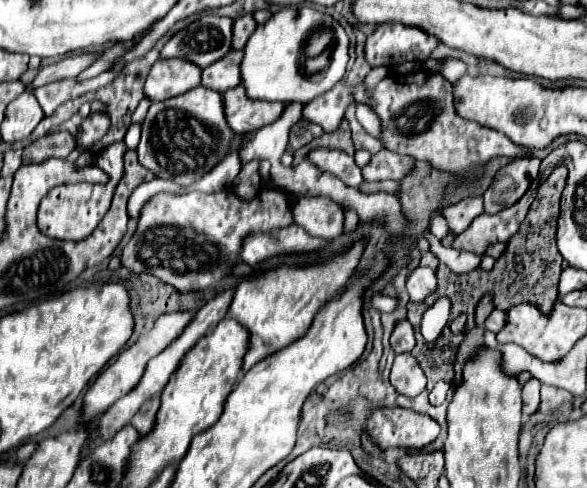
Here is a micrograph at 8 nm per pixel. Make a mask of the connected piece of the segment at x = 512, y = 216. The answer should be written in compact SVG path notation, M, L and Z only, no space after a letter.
M524 195L518 203L514 203L514 207L508 207L498 215L486 215L486 213L478 215L478 219L474 219L474 223L470 223L470 227L462 231L462 235L454 237L452 247L482 255L490 243L496 241L506 243L524 221L522 215L526 215L526 207L528 207L528 195Z

